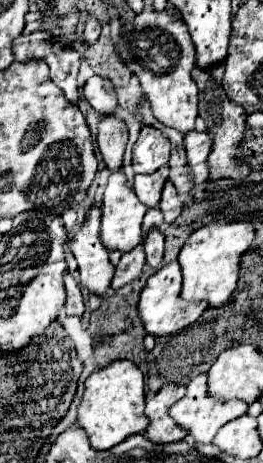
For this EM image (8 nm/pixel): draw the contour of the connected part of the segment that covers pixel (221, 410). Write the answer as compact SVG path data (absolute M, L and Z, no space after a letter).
M197 375L189 381L187 385L187 393L183 399L179 399L171 409L171 419L187 431L187 437L193 439L193 443L211 443L213 437L217 435L217 431L229 423L231 419L237 419L239 415L243 415L247 411L247 403L239 401L239 399L231 399L231 401L213 401L207 397L207 375Z

